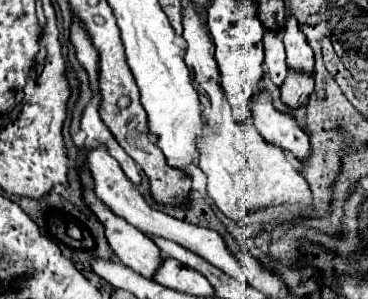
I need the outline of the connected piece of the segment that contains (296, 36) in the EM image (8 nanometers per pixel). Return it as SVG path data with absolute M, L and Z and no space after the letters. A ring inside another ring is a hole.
M294 17L286 19L284 27L284 47L286 47L286 61L288 69L304 71L304 73L314 73L314 53L310 45L306 43L304 33L296 25Z

